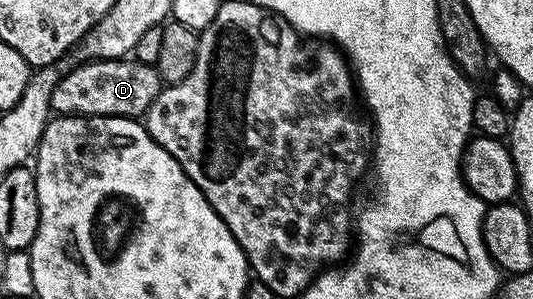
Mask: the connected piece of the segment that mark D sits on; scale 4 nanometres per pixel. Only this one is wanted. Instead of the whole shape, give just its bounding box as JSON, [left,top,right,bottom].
[52,58,162,119]

